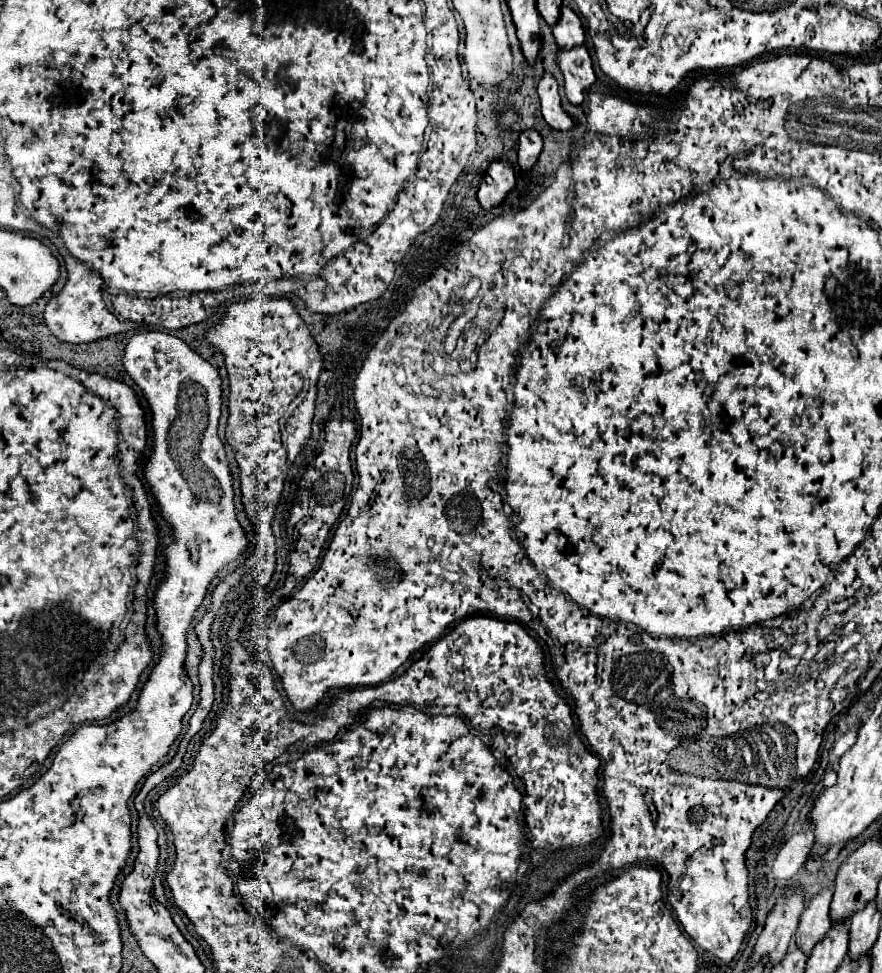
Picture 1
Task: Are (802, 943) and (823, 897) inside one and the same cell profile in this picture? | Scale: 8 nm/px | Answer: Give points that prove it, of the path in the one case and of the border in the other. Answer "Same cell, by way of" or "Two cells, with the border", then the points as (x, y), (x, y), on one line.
Same cell, by way of (809, 920)

